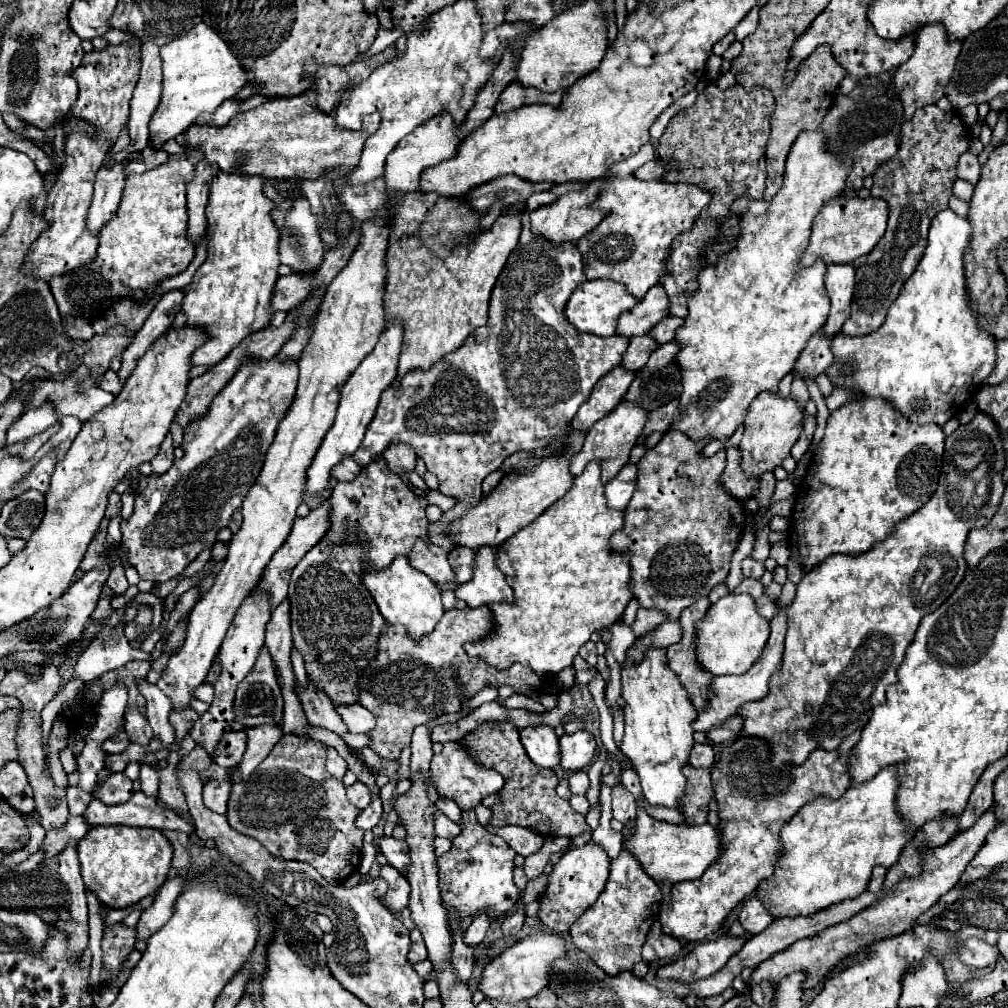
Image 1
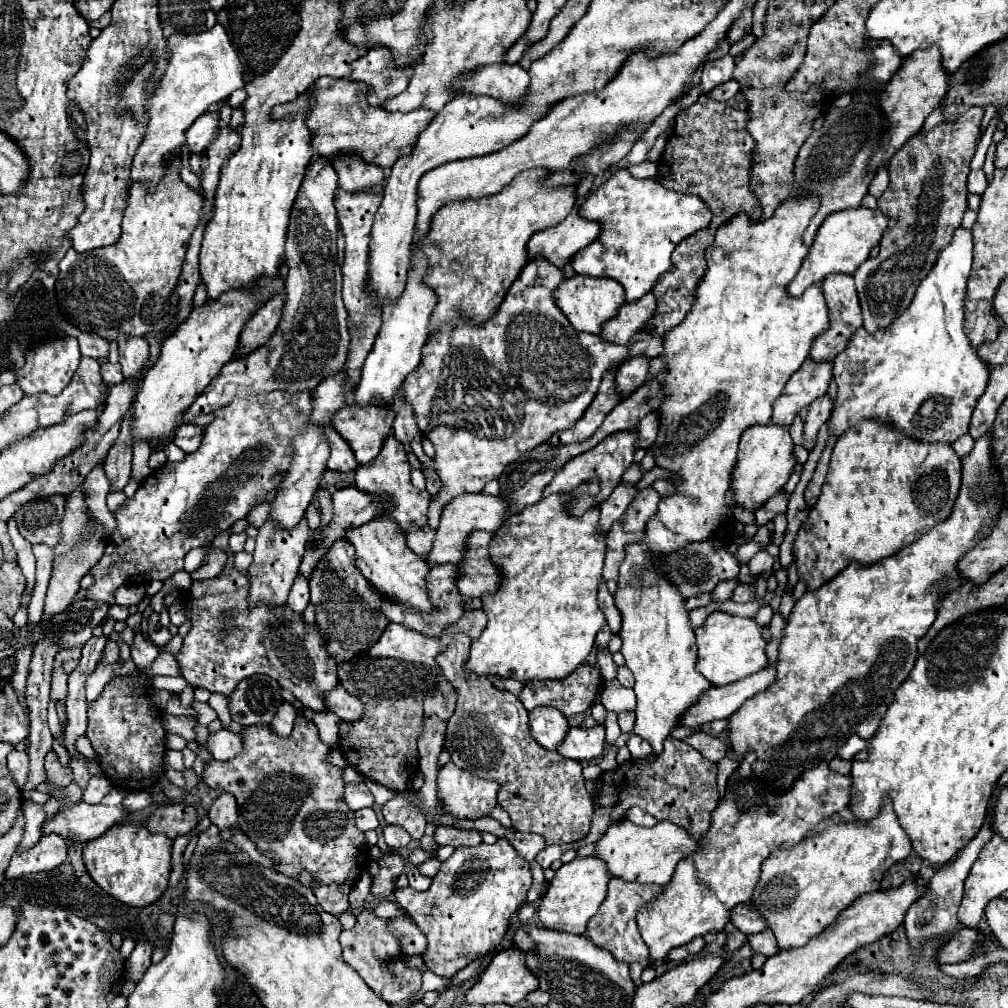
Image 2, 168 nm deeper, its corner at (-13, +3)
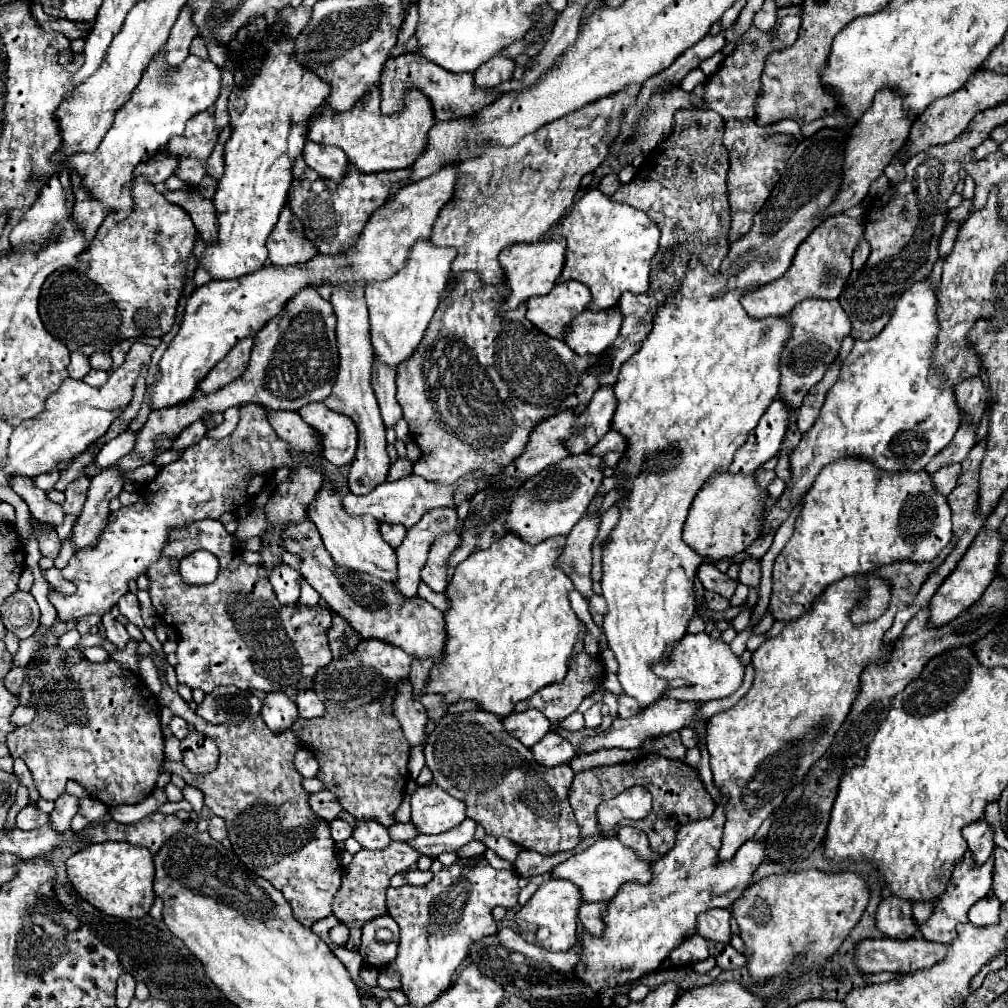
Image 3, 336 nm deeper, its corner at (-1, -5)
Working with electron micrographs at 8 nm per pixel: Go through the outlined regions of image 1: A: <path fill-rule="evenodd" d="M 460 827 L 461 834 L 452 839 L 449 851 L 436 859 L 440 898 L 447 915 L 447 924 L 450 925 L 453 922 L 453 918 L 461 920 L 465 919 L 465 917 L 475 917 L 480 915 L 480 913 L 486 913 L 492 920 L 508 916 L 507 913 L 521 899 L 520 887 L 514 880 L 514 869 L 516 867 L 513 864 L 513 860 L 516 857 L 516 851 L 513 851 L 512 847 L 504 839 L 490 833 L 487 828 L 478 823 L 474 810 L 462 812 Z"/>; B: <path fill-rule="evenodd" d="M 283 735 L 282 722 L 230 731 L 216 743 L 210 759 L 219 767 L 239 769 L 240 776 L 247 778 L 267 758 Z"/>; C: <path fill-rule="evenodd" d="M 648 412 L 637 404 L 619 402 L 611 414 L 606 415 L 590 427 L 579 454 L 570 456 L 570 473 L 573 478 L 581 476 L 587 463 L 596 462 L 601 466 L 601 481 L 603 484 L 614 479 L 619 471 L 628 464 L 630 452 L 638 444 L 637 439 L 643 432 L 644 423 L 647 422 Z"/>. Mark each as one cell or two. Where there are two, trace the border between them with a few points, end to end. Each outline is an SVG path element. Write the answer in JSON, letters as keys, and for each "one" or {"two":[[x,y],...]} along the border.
{"A":"one","B":{"two":[[244,731],[246,738],[245,749],[236,768]]},"C":"one"}

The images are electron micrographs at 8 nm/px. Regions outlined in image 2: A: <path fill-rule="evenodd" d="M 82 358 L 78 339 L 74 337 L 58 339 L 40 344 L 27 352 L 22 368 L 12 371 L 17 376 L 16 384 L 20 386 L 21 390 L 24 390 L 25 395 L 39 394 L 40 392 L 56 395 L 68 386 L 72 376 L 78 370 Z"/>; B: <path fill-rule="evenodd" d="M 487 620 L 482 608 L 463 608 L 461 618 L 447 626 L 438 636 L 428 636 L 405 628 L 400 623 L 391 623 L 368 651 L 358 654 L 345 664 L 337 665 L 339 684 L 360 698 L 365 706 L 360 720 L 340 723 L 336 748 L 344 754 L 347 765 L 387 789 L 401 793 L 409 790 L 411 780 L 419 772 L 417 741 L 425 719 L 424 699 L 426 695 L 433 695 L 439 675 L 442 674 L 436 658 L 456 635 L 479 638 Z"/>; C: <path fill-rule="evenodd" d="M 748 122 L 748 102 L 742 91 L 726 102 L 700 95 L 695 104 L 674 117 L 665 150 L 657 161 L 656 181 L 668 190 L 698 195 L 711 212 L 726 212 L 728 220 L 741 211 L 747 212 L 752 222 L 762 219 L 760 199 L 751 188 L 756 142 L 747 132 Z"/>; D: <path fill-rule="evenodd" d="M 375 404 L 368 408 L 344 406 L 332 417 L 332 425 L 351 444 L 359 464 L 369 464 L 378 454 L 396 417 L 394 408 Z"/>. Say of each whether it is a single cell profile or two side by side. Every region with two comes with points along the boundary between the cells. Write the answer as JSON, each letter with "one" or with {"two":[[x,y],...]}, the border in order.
{"A":"one","B":"one","C":"one","D":"one"}

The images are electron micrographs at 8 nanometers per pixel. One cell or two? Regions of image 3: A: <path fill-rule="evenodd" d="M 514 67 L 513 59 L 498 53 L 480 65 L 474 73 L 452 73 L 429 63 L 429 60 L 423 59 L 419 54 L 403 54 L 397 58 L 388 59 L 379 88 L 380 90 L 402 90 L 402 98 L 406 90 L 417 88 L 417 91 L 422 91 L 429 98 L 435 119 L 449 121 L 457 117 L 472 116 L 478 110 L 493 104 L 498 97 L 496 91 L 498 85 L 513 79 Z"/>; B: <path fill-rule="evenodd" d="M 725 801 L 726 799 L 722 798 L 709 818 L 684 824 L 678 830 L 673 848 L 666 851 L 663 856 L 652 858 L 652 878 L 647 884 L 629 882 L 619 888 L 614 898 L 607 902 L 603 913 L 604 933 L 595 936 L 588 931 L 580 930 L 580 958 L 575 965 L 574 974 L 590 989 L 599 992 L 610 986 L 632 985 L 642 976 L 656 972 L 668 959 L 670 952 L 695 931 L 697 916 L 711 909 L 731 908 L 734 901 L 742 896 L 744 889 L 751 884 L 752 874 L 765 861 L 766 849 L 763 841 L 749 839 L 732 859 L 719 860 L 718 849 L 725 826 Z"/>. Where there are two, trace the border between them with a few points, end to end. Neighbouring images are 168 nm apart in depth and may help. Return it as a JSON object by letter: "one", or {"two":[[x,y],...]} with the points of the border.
{"A":{"two":[[473,73],[473,80],[476,84],[480,87],[489,87],[495,90]]},"B":"one"}

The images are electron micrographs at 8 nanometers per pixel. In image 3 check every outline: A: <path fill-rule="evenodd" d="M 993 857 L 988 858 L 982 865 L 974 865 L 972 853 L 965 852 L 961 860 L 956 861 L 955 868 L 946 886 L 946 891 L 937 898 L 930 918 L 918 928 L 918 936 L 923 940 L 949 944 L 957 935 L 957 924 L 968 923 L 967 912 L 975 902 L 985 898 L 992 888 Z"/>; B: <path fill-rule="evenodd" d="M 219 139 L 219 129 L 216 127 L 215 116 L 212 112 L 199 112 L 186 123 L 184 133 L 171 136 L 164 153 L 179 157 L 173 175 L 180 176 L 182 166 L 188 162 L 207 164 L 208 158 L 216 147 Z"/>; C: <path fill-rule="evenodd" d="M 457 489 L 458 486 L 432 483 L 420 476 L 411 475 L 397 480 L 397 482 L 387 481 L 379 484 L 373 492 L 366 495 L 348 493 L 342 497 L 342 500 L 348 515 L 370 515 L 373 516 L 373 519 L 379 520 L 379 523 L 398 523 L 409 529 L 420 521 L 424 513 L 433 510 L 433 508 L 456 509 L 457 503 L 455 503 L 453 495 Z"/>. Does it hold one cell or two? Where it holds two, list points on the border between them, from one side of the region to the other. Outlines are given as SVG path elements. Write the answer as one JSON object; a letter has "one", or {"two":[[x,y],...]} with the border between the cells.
{"A":"one","B":"one","C":"one"}

